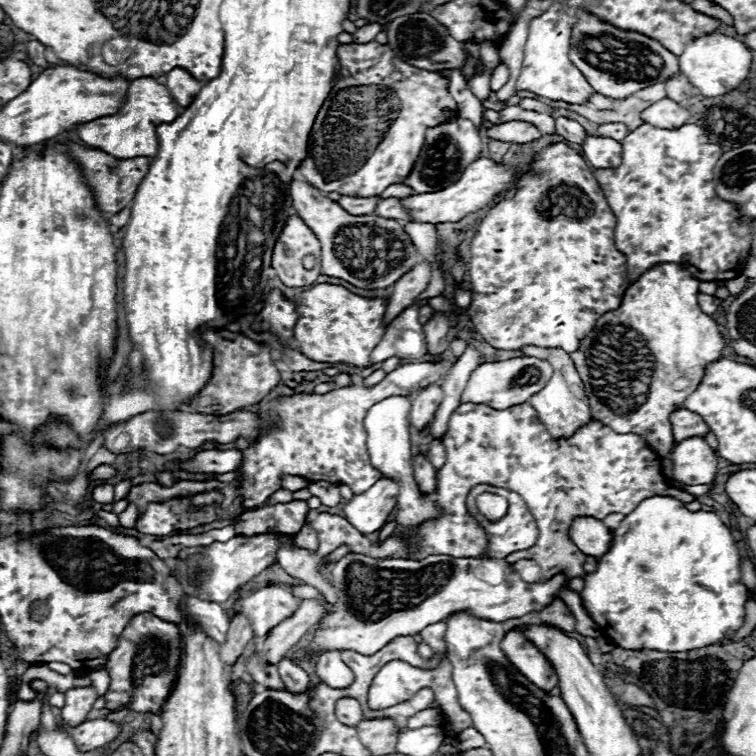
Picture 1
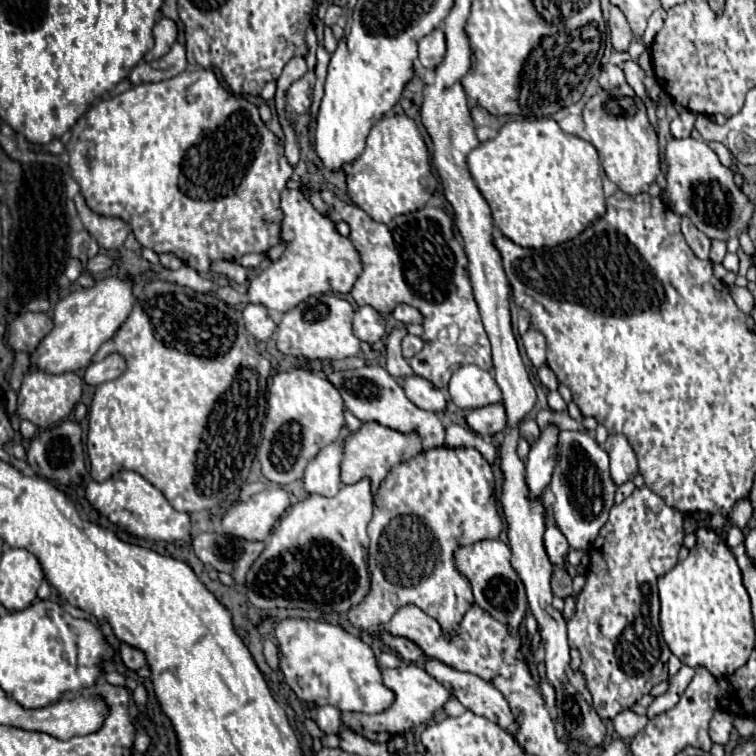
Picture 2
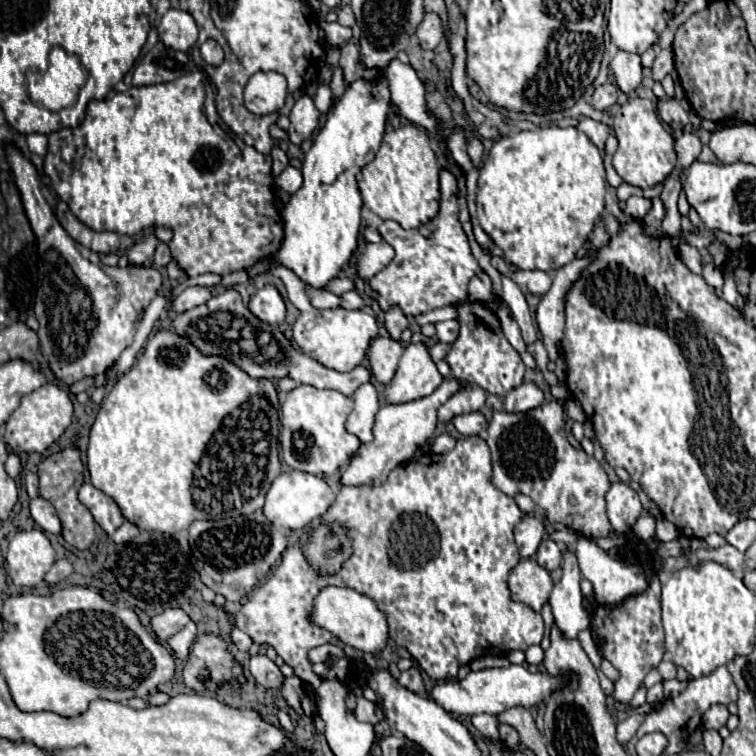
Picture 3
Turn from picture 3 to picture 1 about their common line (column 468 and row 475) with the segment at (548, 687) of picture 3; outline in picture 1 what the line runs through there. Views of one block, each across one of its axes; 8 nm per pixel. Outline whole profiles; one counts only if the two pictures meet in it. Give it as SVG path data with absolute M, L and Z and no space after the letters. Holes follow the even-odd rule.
M688 438L670 452L672 474L678 482L688 486L710 484L718 474L718 456L704 438Z

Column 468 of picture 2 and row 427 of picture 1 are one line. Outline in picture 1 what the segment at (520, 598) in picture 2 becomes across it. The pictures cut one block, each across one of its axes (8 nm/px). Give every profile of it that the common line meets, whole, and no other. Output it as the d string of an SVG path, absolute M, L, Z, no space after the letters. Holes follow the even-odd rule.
M552 348L550 350L550 364L554 366L552 380L538 394L534 394L528 402L538 412L538 418L546 426L546 430L550 432L550 436L554 440L560 440L560 438L574 436L574 432L578 428L586 426L592 416L590 416L590 406L588 406L588 396L586 396L584 384L582 384L582 380L578 376L576 366L570 360L570 356L562 348Z

